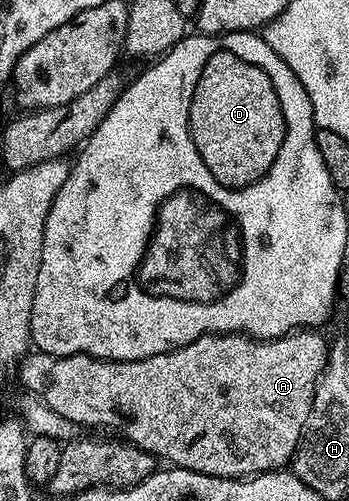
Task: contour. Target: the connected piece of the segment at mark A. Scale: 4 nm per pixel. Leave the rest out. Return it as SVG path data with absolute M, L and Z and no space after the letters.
M301 329L292 331L289 335L279 335L277 339L257 339L251 335L239 333L225 333L223 335L203 335L190 345L179 347L176 351L167 351L154 357L135 359L134 361L109 361L95 359L92 355L47 355L44 351L29 350L28 354L18 364L18 376L23 390L30 395L44 399L54 413L66 417L66 421L74 421L81 428L84 427L113 427L121 431L123 438L155 455L157 460L167 462L174 467L185 467L194 473L206 473L223 479L246 479L253 475L265 475L267 471L279 471L287 468L296 453L296 446L300 444L300 435L304 432L306 417L310 413L310 405L314 401L316 382L324 367L328 364L330 343L320 336L316 329Z

